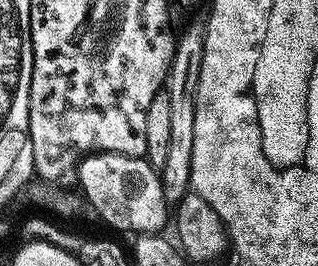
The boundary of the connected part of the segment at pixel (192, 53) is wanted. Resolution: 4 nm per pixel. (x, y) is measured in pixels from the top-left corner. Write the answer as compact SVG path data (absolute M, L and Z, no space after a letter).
M203 16L196 17L188 25L184 34L175 40L176 50L172 52L172 63L168 68L166 92L170 99L170 140L166 163L158 170L164 197L169 206L175 207L190 191L190 155L194 153L194 107L196 106L196 88L204 50L206 21Z

